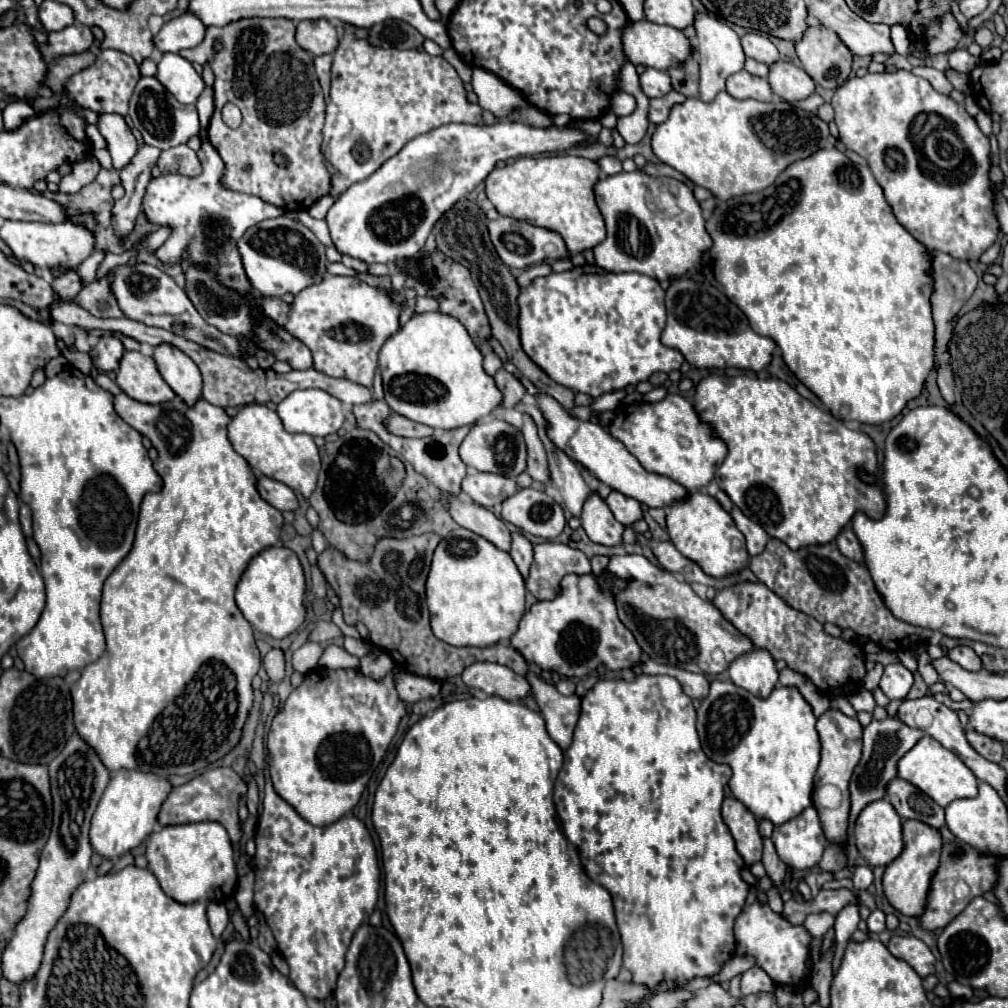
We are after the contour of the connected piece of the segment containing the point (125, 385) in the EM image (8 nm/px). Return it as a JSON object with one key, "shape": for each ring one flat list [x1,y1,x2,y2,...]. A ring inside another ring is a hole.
{"shape":[[126,352,122,356,116,384,124,394,144,404,164,404,176,396,160,376,154,358,140,352]]}

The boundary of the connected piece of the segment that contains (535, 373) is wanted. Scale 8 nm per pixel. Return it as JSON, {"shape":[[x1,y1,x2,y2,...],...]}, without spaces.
{"shape":[[462,198,448,214,444,214,444,218,434,226,434,236,436,236,436,246,452,260,464,264,470,274,474,284,480,290,486,314,490,318,490,326,492,326,492,336,502,344,508,360,544,394,552,394,552,398,556,398,566,410,574,408,574,392,556,384,552,378,548,378,548,374,544,374,544,370,540,370,540,366,536,366,522,350,520,346,520,336,518,336,518,306,516,306,516,294,518,294,518,284,514,274,510,272,508,266,504,266,504,262,500,262,490,238,488,238,488,230,486,230,486,216,484,212,478,208,476,202,470,202,466,198]]}

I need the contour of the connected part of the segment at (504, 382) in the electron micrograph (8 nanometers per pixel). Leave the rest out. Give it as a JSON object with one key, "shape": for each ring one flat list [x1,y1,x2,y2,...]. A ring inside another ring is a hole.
{"shape":[[500,368,500,370,494,374,494,382,496,382,498,390,502,392,502,406,504,406,504,408,516,406,516,404,522,400,522,396,526,394,524,386,522,386,510,372,506,372,504,368]]}

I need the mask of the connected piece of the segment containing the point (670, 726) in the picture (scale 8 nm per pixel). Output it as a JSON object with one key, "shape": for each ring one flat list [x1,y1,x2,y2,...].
{"shape":[[638,674,632,682,600,680,582,698,582,712,574,730,574,742,564,752,564,764,554,784,554,804,566,838,574,842,580,852,586,874,590,876,590,880,604,886,614,900,616,920,618,920,622,946,624,946,624,966,634,974,632,982,636,984,646,984,648,988,654,990,660,980,686,982,696,976,712,976,734,954,736,942,732,934,732,922,736,920,736,914,740,914,740,910,744,908,748,896,748,884,740,876,740,868,744,866,744,862,740,862,740,854,736,854,732,836,728,834,728,828,720,818,724,788,730,776,732,776,730,766,716,764,702,752,696,734,696,710,692,706,692,700,684,694,676,678]]}

